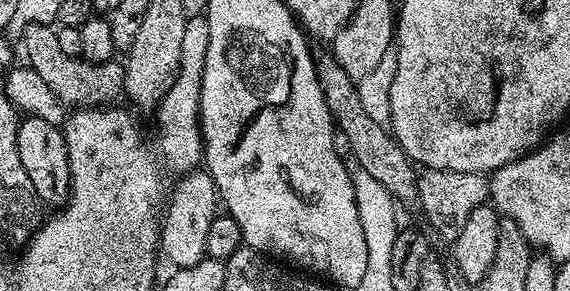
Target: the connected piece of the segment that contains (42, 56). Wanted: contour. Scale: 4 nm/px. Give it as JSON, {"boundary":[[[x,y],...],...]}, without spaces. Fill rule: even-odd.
{"boundary":[[[34,24],[25,27],[20,35],[25,45],[25,54],[29,57],[32,73],[51,88],[51,92],[66,108],[93,108],[98,104],[105,104],[108,98],[122,93],[122,82],[125,79],[125,68],[120,61],[86,62],[78,56],[72,58],[59,48],[57,30],[49,24]]]}

